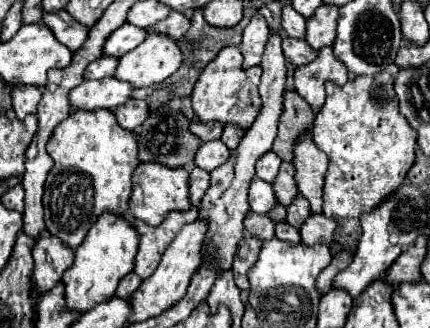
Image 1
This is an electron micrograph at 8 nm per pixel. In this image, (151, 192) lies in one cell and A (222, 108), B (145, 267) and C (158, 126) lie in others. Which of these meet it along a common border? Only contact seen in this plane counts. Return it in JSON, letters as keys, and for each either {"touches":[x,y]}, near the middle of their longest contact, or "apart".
{"A":"apart","B":{"touches":[163,220]},"C":{"touches":[164,165]}}

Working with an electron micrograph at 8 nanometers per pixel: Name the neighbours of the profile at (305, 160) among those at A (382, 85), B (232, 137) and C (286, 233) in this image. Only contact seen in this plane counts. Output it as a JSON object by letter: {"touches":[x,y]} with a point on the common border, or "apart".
{"A":{"touches":[326,169]},"B":"apart","C":"apart"}

